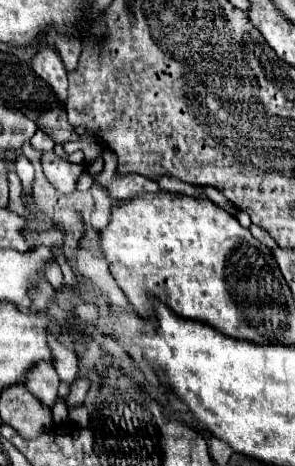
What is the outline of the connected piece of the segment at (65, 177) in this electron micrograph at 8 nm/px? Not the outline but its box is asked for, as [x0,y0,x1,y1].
[42,151,86,193]

